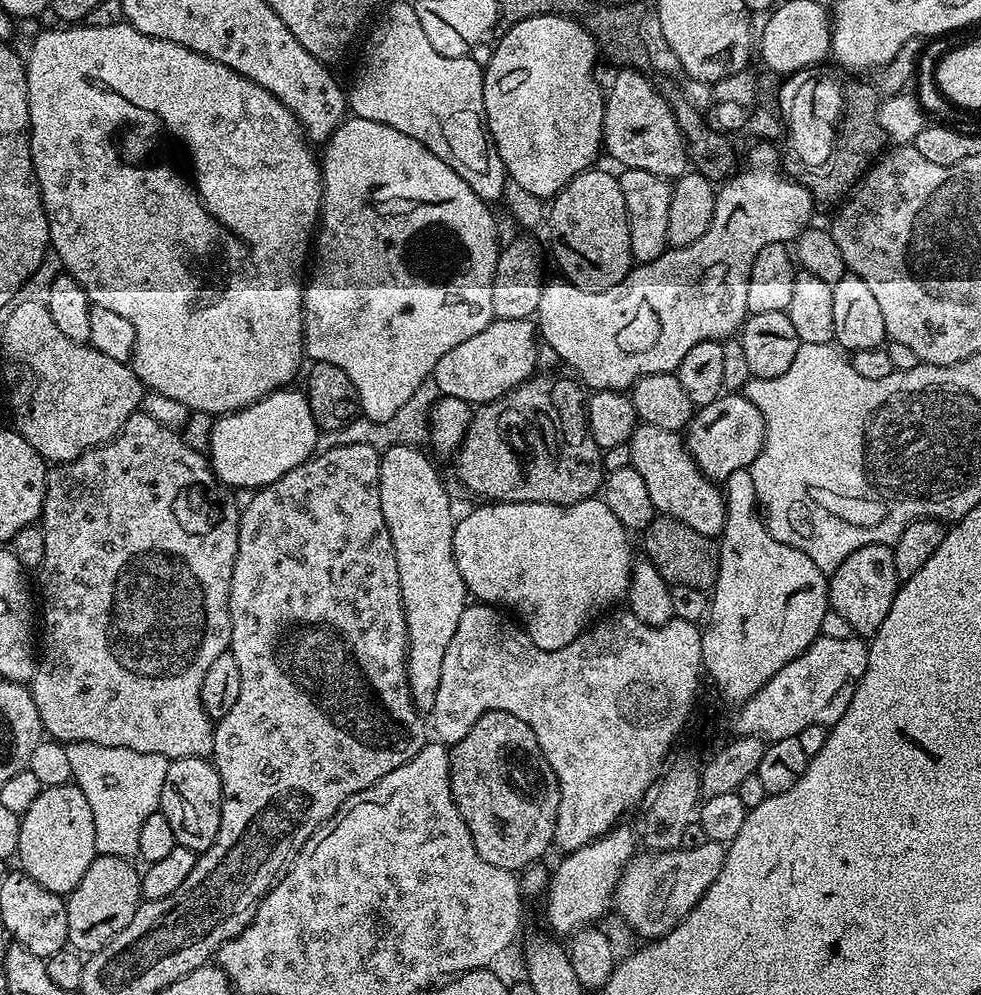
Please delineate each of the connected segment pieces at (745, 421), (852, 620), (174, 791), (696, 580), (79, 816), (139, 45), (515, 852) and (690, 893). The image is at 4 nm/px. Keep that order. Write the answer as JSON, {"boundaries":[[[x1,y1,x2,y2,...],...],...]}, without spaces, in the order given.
{"boundaries":[[[722,394,714,402,697,407,686,429,688,453,711,480,722,482,734,470,751,469,764,445,764,419,743,394]],[[871,544,854,550,828,576,828,602,833,613,837,612,851,631,860,638,871,638,886,622,886,614,890,614,890,602,894,602,894,594,898,587,894,570,894,554,887,544]],[[191,756,190,758,178,758,171,761,166,770,166,782,162,782,162,794,160,795,160,807,158,809,170,822,170,830,174,830,174,838,181,848,189,848,197,854,204,852,216,841,220,815,222,814,222,782,218,778,218,770,211,759,203,756]],[[658,514,650,526,644,528,642,539,643,555,670,586,677,584,708,590,715,585,720,573,720,550,713,537,698,534,698,530,690,530,690,526,686,526,686,522,678,522,678,518]],[[74,782,63,784,62,786,41,787,38,798,30,805,30,810,26,810,20,818,20,837,18,838,19,867,38,886,46,886,46,890,67,894,82,882,82,874,90,870,90,862,98,855,96,843,94,842,94,814,90,810,90,802,86,802,86,794]],[[125,22,118,26,60,26,64,28,48,28,32,44,28,56,26,52,26,67,28,69,28,105,30,106,30,154,32,155,32,165,34,174,38,178,38,186,42,194,42,202,46,210,48,219,48,239,51,251,56,252,61,260,63,271,86,290,89,301,92,304,102,306,105,310,111,310,114,314,119,314,134,326,136,335,136,351,132,354,130,361,136,377,144,385,148,392,166,394,166,398,176,398,182,402,192,412,207,412,213,417,219,418,226,412,236,412,239,408,250,406,258,402,263,396,269,396,277,388,283,388,293,383,296,371,300,368,300,363,305,363,306,353,304,351,304,284,302,276,300,280,300,267,304,264,304,259,309,259,310,249,314,244,314,233,318,228,320,218,320,204,324,200,324,182,322,179,322,168,314,157,308,153,309,145,306,143,305,133,302,125,296,116,283,104,274,98,268,90,262,90,254,82,250,82,242,74,230,70,222,62,214,62,186,46,178,46,169,40,159,40,150,38,138,30,134,30,132,25]],[[509,712,482,714,466,738,451,745,450,766,452,797,458,806,458,814,462,814,462,822,466,822,470,830,470,838,478,854,482,854,486,862,513,874,543,861,548,847,551,849,554,844,560,787,550,762,546,762,546,754,542,754,542,746,538,746,538,738,534,738,534,730,530,730,522,718,514,718,514,714]],[[707,840,697,848,675,848,669,852,641,851,624,867,614,897,617,912,640,938,659,938,678,926,710,890,724,865,725,845]]]}

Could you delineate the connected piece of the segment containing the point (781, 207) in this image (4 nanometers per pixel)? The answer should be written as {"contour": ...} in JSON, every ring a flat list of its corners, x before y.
{"contour":[[760,142,757,145,757,148,752,148,748,152,748,160,752,165,745,172,744,169,737,171,731,180,723,181,722,187,716,194,714,218,710,222,710,230,706,230,706,234,702,234,702,238,698,238,698,242,690,242,690,246,682,246,681,248,669,248,668,251,663,252,658,258,654,258,654,262,636,264,632,271,626,274,626,278,622,278,622,282,618,282,601,292,591,292,567,282,559,282,560,284,545,283,542,290,542,298,538,302,535,315,535,319,538,321,539,335,542,337,543,343,545,340,556,351,558,359,565,360,577,372,575,375,578,377,581,385,601,392,624,392,631,389,632,385,643,376,658,374,659,372,675,373,676,367,682,362,682,358,686,358,686,354,693,346,698,346,698,342,706,342,707,340,723,342,735,337,740,329,744,327,744,321,750,315,746,306,746,286,750,286,750,270,754,266,754,258,758,258,759,252,765,246,788,244,795,241,796,237,813,223,812,208,814,209,814,201,811,192,795,179,792,179,793,181,787,180,776,169,776,152,772,149,775,147,771,143]]}

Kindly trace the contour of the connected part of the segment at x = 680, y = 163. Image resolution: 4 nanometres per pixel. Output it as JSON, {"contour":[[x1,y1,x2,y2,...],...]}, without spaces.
{"contour":[[620,70,612,80,612,85,606,88,604,102,604,138,602,148,609,152,620,163,621,169,633,168,634,170,650,170,650,174,658,174,665,178,683,176,689,171,688,152,684,149,684,136,680,133,680,127,676,121,676,115,664,98,663,91,655,88,644,77,640,70]]}

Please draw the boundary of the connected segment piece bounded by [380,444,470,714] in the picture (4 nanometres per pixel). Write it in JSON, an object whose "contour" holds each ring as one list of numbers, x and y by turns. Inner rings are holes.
{"contour":[[390,444,383,449,380,457,380,501,382,518,386,518,386,526,394,542,394,558,398,558,398,582,408,631,408,685,412,691,412,701,421,713,428,714,431,713,434,698,438,694,446,646,450,646,450,638,454,638,458,630,458,618,462,618,470,593,454,558,452,539,456,525,448,492,444,489,435,466,428,461,429,453,420,451,424,450,405,444]]}

